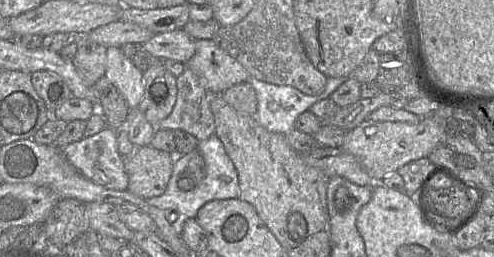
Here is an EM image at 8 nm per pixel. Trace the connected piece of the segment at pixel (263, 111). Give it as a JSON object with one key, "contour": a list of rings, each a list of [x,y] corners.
{"contour":[[[255,78],[248,82],[257,96],[257,112],[252,115],[265,129],[286,135],[295,129],[297,117],[315,103],[327,99],[348,78],[327,78],[325,90],[317,96],[302,93],[292,86],[274,85]]]}

